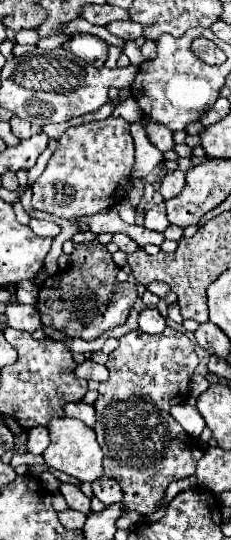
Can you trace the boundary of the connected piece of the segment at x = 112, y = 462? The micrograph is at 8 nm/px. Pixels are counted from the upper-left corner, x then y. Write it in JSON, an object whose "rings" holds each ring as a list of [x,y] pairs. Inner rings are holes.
{"rings":[[[167,327],[159,335],[147,335],[141,329],[135,329],[123,335],[119,339],[119,347],[113,353],[109,353],[109,359],[105,363],[105,367],[109,369],[109,379],[99,383],[99,397],[95,401],[97,423],[93,429],[97,433],[97,441],[105,455],[103,459],[105,475],[113,477],[119,483],[123,491],[123,505],[129,511],[135,509],[141,515],[153,513],[159,501],[163,499],[169,483],[193,475],[197,461],[203,457],[199,441],[187,435],[173,421],[169,413],[173,405],[187,401],[189,383],[191,383],[197,363],[199,359],[193,351],[193,341],[185,333],[171,329],[171,327]]]}

